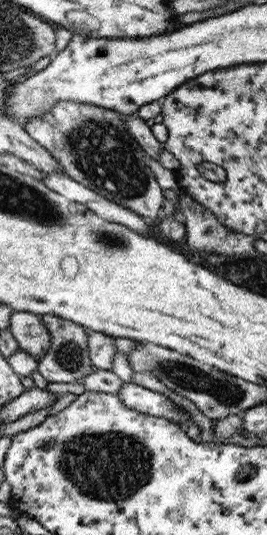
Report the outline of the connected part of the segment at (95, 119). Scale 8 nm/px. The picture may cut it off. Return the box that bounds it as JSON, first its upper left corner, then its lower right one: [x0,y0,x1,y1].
[23,100,164,220]

